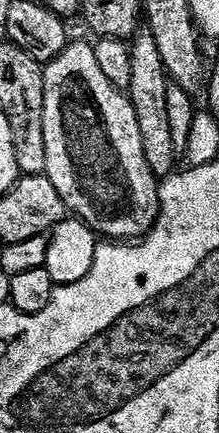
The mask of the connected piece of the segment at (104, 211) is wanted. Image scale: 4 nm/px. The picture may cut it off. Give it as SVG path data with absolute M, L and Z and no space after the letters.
M78 40L67 43L66 49L58 55L55 60L49 61L44 68L44 150L48 150L48 166L44 175L56 186L56 194L66 204L67 209L77 219L83 220L90 229L99 237L109 238L114 242L134 242L139 238L148 235L154 229L154 223L158 221L160 201L158 189L160 187L159 177L154 175L152 166L148 166L148 158L144 158L144 138L140 138L140 122L136 122L136 110L132 106L129 95L122 92L112 82L108 82L107 76L100 71L96 63L94 44Z

